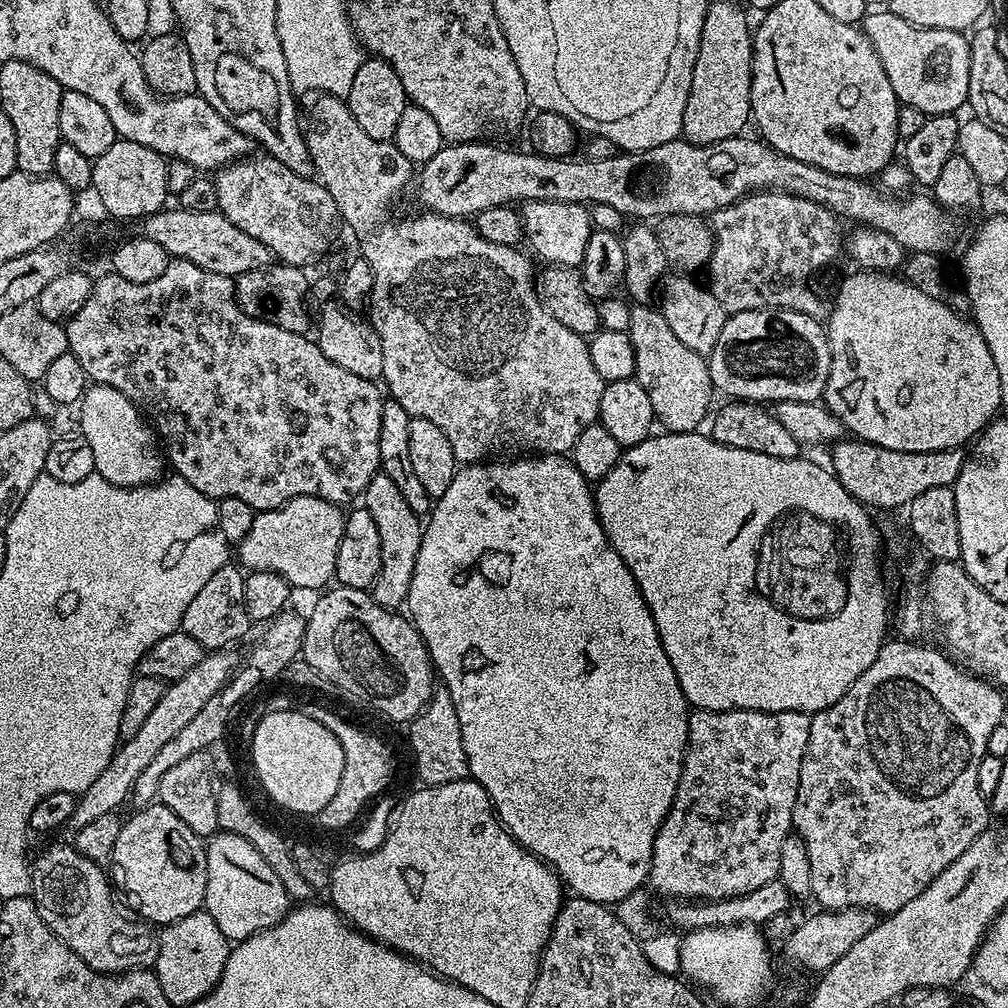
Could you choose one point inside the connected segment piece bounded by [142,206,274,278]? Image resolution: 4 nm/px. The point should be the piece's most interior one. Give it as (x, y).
(210, 240)

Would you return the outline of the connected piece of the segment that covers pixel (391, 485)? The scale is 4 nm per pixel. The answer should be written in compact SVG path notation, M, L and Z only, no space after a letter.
M382 470L366 486L362 507L374 518L382 542L382 566L378 578L372 583L370 594L384 608L399 609L408 599L410 578L414 578L414 562L418 562L418 550L422 546L424 530L421 517L402 498L402 490Z

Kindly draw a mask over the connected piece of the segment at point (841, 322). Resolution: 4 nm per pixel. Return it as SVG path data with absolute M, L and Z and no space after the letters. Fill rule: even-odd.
M856 270L853 276L848 276L841 282L840 293L836 296L836 305L832 308L832 317L826 320L832 361L828 381L824 387L823 403L843 422L845 429L855 439L865 440L867 444L877 444L886 450L902 450L903 452L964 448L969 442L975 441L1002 408L998 366L994 366L994 354L990 354L990 346L986 346L986 338L982 338L975 323L971 319L964 319L968 318L954 311L944 301L932 298L930 294L922 294L920 288L916 288L899 275Z

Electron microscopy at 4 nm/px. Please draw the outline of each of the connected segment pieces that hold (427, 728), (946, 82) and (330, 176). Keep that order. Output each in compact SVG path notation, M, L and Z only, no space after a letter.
M437 687L432 693L432 701L407 725L408 744L416 759L419 783L424 786L458 782L469 779L466 750L462 750L462 730L458 726L458 714L450 698L450 690Z
M875 10L869 11L862 21L862 31L864 33L864 37L866 37L867 40L869 40L870 43L874 46L874 50L876 51L878 58L882 62L882 70L886 70L886 78L890 78L890 86L894 86L894 94L896 95L896 99L900 104L913 104L914 106L918 106L918 110L922 110L928 116L946 116L949 114L956 114L959 113L958 110L960 107L963 109L965 105L967 105L968 87L970 86L970 46L968 45L969 37L965 35L963 31L955 32L954 30L946 30L945 28L919 28L918 26L914 26L910 22L906 22L902 18L898 18L898 14L894 14L890 10L884 10L884 12L875 12Z
M317 95L309 110L308 116L303 117L304 141L310 150L313 169L318 173L318 179L326 190L330 190L330 198L340 211L340 219L354 235L360 239L364 247L363 259L367 260L370 270L374 274L374 290L370 301L372 316L370 323L375 328L378 338L382 342L382 377L383 383L388 383L387 395L406 410L413 418L426 418L426 422L434 422L446 438L450 438L450 450L454 450L454 458L461 465L478 464L485 458L492 458L495 452L512 454L516 447L525 448L528 454L568 454L571 453L574 442L578 442L578 434L586 430L586 426L597 423L600 418L600 403L605 382L594 370L594 362L590 362L588 340L574 334L574 330L566 330L558 318L549 314L536 290L534 268L526 257L520 253L519 247L498 246L498 242L486 242L482 234L476 229L475 223L459 216L444 216L432 211L421 211L421 216L412 216L409 220L388 220L388 211L392 203L400 196L400 191L414 180L414 166L398 150L398 146L391 140L375 140L354 122L354 114L350 114L347 103L338 96Z

